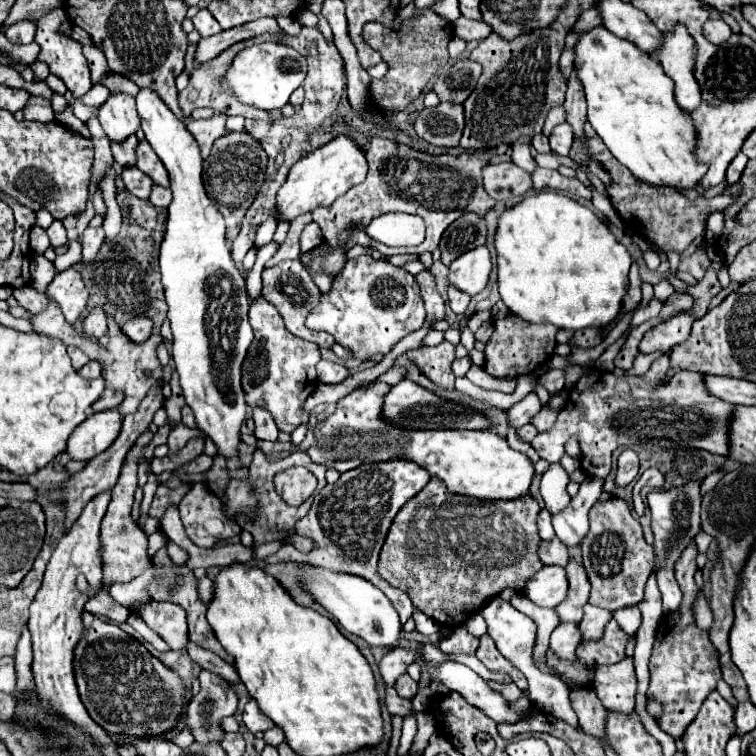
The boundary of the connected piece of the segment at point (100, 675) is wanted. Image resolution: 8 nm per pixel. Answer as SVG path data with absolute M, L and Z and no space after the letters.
M84 612L84 638L76 648L76 684L80 698L92 716L92 720L102 726L108 734L124 734L124 736L160 736L168 734L176 728L178 720L184 714L184 706L188 704L188 688L182 678L164 666L158 658L154 658L136 638L120 630L114 622L106 622L90 612Z

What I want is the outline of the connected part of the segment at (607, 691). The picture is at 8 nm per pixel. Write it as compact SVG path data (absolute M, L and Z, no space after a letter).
M624 658L624 662L612 666L598 666L594 678L594 690L600 702L610 712L632 714L636 694L636 674L632 658Z

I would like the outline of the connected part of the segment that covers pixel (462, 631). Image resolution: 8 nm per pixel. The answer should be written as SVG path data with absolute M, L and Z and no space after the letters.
M464 626L454 630L454 636L440 640L440 650L446 654L458 654L458 652L468 652L474 654L480 646L480 640L474 638Z

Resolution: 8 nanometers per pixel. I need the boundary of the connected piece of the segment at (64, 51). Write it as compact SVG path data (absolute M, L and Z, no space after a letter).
M60 6L56 10L52 10L46 18L40 18L38 20L38 32L36 32L36 42L40 42L42 50L40 50L40 60L48 64L50 72L54 76L58 76L66 88L72 92L74 98L82 98L90 88L92 88L92 80L90 80L90 74L88 74L88 64L86 64L86 58L82 54L82 46L74 40L70 40L68 36L60 34L58 28L62 22L66 22L68 16L66 16L66 10Z

